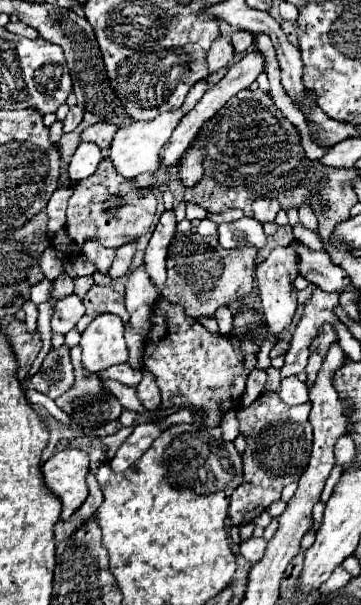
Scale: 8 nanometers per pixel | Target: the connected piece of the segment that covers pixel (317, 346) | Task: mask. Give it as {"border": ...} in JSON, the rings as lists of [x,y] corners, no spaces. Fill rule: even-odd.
{"border":[[[324,325],[324,327],[320,329],[320,333],[316,335],[316,339],[312,341],[310,349],[312,349],[312,351],[318,351],[320,355],[326,355],[326,349],[328,349],[330,343],[334,343],[336,339],[338,339],[338,335],[334,333],[334,329],[332,329],[330,325]]]}

